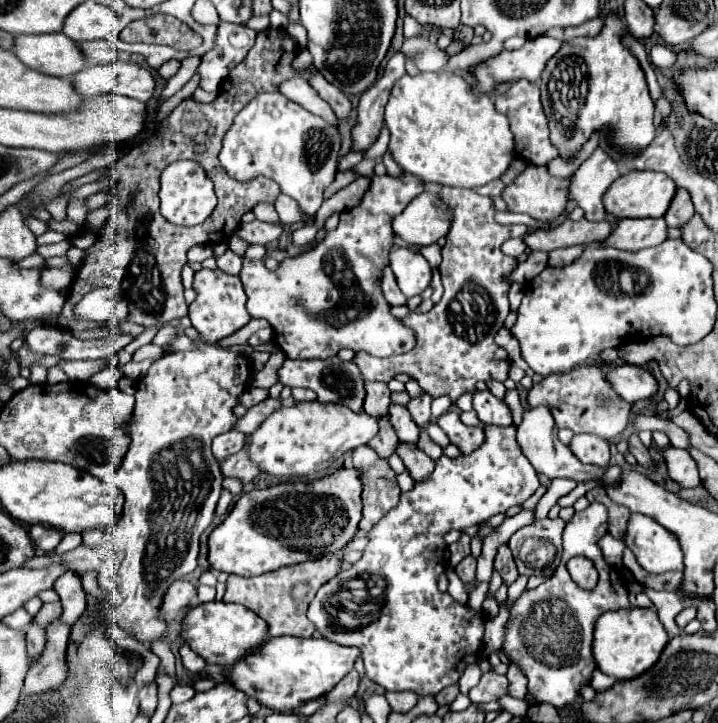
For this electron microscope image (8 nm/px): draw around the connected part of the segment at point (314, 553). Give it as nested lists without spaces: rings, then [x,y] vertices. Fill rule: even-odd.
[[[351,467],[311,481],[283,483],[243,495],[209,537],[209,563],[217,571],[255,577],[283,565],[321,559],[353,541],[361,521],[361,479]]]

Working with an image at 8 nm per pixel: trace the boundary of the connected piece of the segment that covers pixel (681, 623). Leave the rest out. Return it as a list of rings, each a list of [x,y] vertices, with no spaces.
[[[687,607],[687,609],[683,609],[683,611],[675,617],[675,623],[677,623],[679,629],[685,629],[685,625],[687,625],[689,621],[693,621],[695,617],[697,617],[697,609],[695,609],[695,607]]]

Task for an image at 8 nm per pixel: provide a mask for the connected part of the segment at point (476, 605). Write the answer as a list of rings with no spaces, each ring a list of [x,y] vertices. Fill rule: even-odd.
[[[480,583],[472,592],[469,594],[468,606],[482,613],[482,603],[488,592],[489,583]]]

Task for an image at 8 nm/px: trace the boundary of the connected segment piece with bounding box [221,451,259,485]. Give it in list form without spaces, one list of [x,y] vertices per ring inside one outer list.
[[[243,451],[225,457],[221,471],[225,477],[237,477],[243,485],[259,475],[259,469],[255,469],[255,465],[251,465],[251,461],[247,461]]]

